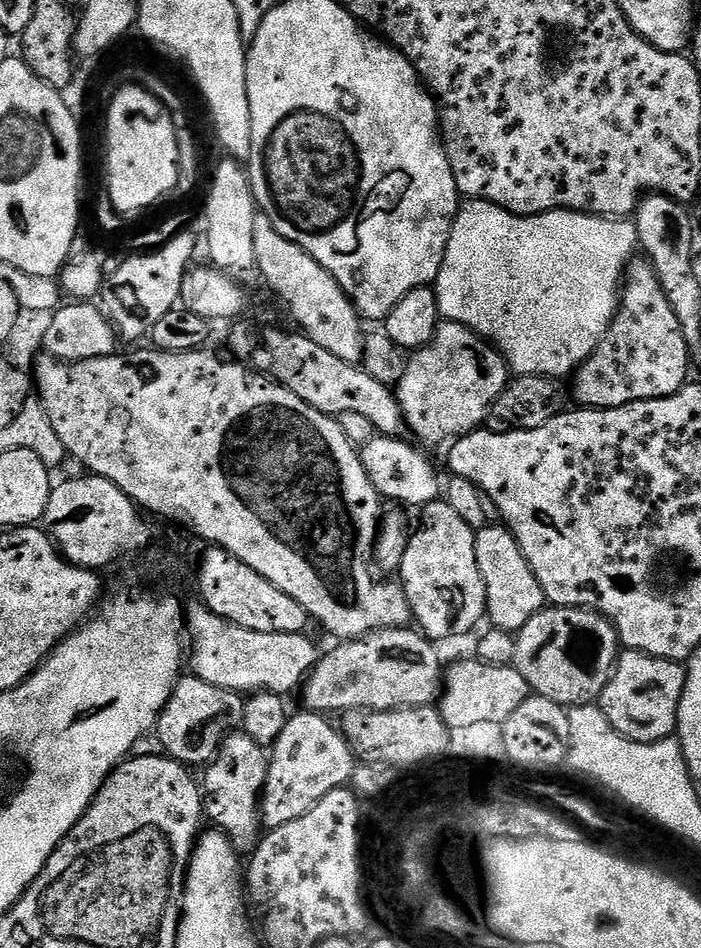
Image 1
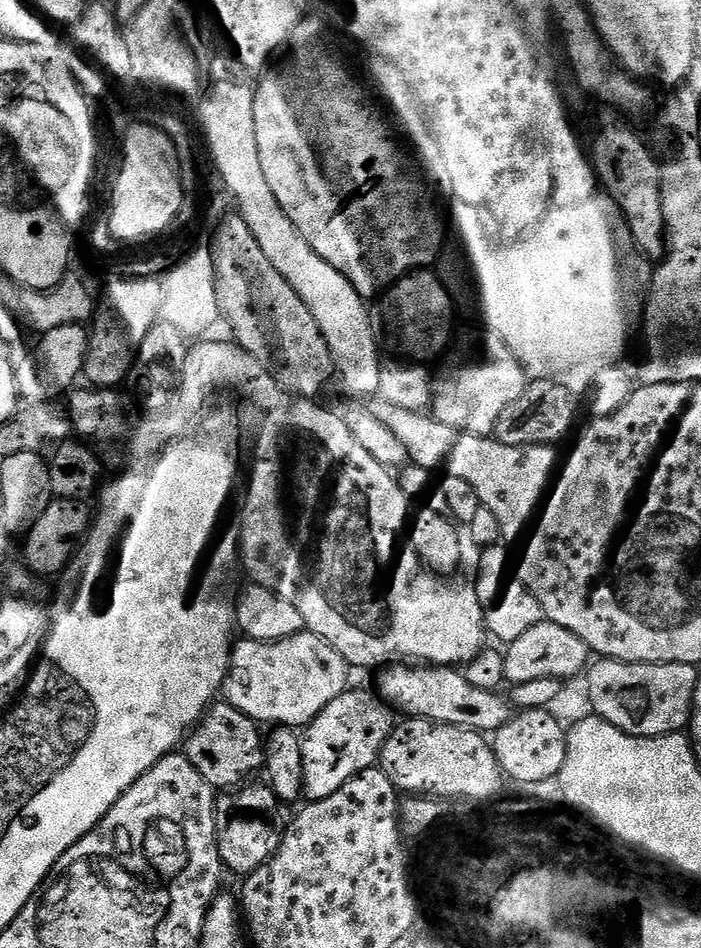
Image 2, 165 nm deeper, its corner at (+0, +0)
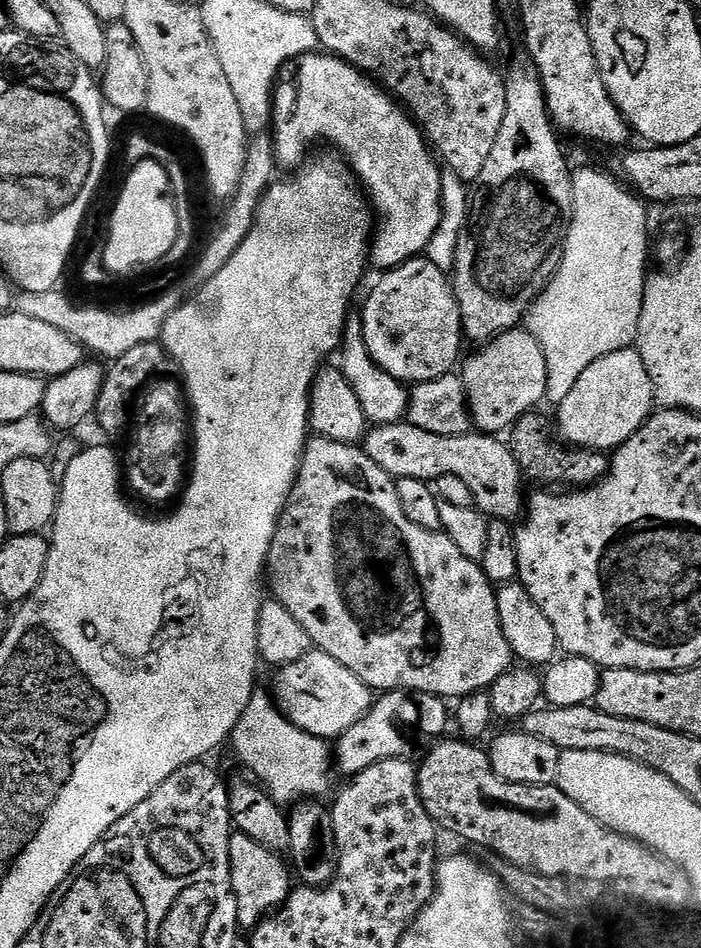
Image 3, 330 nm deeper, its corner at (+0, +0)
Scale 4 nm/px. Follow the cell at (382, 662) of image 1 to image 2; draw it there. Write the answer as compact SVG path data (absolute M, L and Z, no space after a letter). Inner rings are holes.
M396 662L379 673L379 699L397 713L418 720L433 720L435 724L449 724L459 728L471 728L481 734L495 734L514 715L514 708L507 699L496 692L487 692L478 686L470 686L463 671L431 666L409 666Z

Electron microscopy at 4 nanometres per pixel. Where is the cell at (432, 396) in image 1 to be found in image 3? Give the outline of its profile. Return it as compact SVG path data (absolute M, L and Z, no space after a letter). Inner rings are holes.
M517 326L510 332L503 332L495 340L489 340L483 345L481 352L476 352L468 361L465 359L462 379L464 382L464 394L468 411L472 414L473 425L485 434L504 434L521 416L529 415L532 408L548 394L548 363L542 346L538 346L532 333L523 327Z

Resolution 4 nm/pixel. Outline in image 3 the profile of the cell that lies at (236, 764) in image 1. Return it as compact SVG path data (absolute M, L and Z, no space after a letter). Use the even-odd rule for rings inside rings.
M233 831L228 843L228 857L232 889L238 906L238 925L241 929L251 930L262 923L265 916L269 916L277 908L283 908L290 891L290 872L277 853L258 846L254 838L238 831Z

